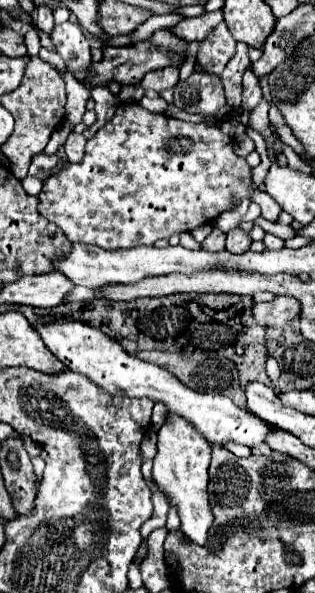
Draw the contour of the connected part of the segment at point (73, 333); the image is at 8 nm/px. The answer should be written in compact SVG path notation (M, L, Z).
M54 322L54 324L34 326L34 330L40 334L46 348L60 362L64 362L68 370L92 378L98 386L102 386L114 396L128 396L128 398L148 396L154 402L166 404L170 412L180 414L186 420L190 420L192 426L212 444L224 444L226 440L236 440L244 446L262 444L264 436L274 428L274 426L268 426L268 422L260 420L258 416L252 416L252 412L246 412L234 406L234 402L222 394L194 392L186 388L168 370L126 354L120 348L120 344L116 344L116 340L108 338L106 334L102 334L100 330L84 322Z

